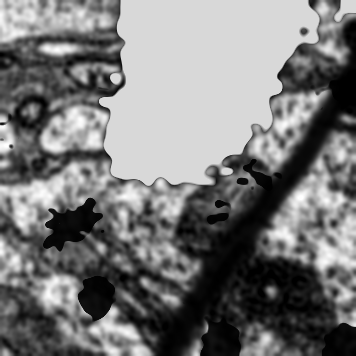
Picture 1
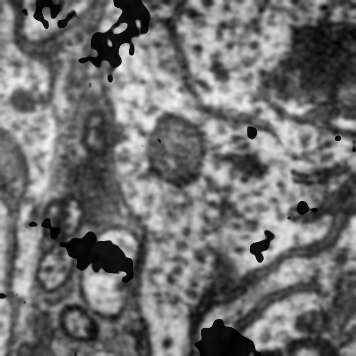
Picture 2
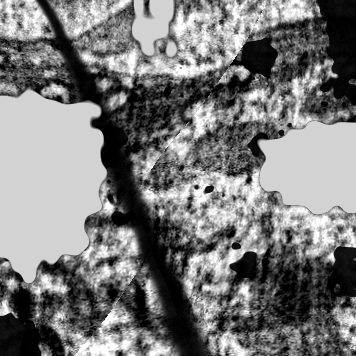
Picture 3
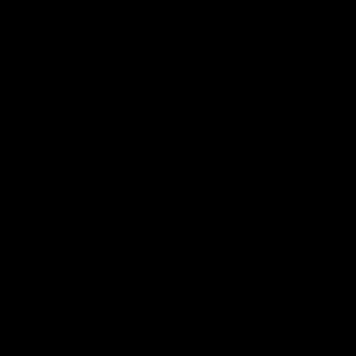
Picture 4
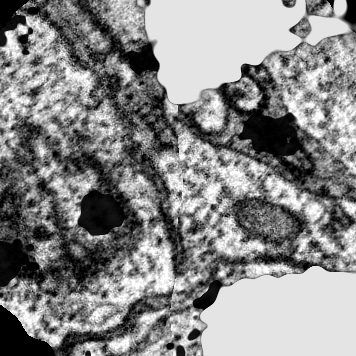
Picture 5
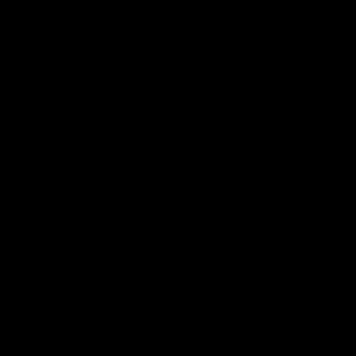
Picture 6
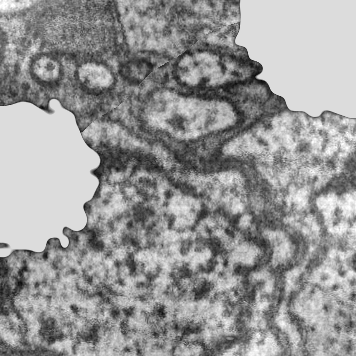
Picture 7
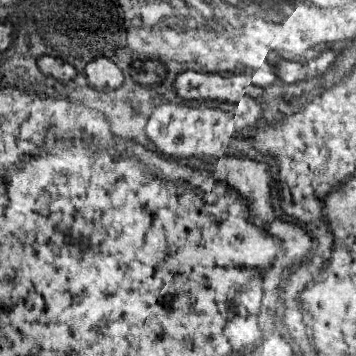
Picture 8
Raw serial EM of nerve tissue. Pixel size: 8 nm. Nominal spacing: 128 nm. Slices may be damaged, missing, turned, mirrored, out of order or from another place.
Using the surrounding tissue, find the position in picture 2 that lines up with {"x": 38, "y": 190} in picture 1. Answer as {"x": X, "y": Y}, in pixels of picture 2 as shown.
{"x": 157, "y": 346}

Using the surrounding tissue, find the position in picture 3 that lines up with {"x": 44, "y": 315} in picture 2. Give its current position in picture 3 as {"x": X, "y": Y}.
{"x": 43, "y": 71}

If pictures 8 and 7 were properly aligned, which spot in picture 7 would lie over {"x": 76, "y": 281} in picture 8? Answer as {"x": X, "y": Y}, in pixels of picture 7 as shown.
{"x": 91, "y": 261}

